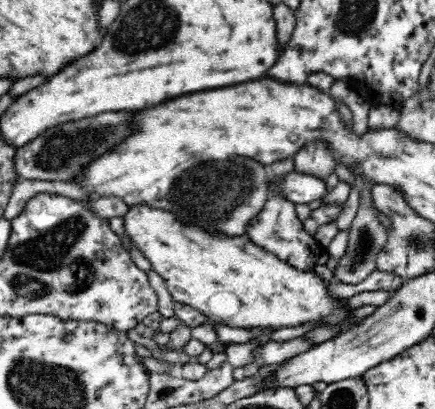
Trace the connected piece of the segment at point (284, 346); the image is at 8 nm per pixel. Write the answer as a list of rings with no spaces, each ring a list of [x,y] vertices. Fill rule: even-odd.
[[[294,337],[290,341],[269,341],[255,352],[255,363],[263,365],[282,365],[301,353],[313,349],[313,343],[305,341],[305,337]]]

